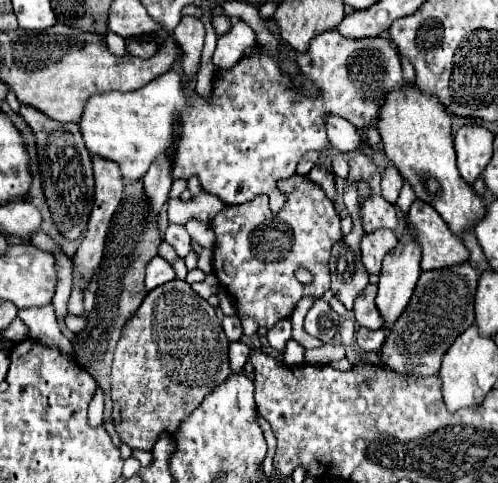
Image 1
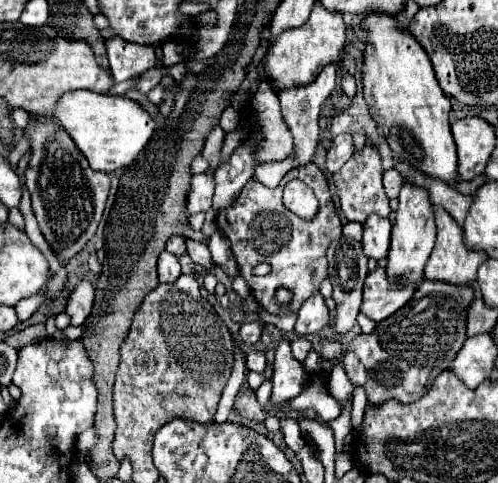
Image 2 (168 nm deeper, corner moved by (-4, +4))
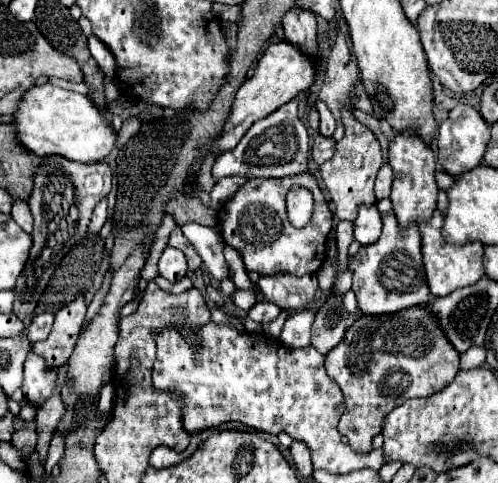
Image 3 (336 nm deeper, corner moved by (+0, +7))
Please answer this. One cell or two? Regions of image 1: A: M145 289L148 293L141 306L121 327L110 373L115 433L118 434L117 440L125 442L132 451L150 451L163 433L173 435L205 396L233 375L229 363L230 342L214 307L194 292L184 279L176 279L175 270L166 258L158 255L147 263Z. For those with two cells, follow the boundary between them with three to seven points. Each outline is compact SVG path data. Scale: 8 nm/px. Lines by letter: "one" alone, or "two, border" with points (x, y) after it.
A: two, border (175, 279), (170, 279), (148, 291)

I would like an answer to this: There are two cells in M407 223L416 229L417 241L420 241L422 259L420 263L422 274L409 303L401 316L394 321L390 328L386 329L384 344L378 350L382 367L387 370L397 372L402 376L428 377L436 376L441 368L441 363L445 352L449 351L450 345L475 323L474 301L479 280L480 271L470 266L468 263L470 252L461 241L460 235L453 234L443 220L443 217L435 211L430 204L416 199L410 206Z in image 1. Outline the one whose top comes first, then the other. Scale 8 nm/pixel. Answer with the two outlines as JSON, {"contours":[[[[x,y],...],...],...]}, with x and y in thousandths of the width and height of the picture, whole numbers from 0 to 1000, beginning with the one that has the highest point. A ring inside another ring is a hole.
{"contours":[[[[835,412],[823,431],[815,453],[835,474],[837,499],[843,499],[847,563],[884,561],[940,545],[944,522],[924,487],[906,480],[898,460],[863,422]]],[[[942,545],[926,547],[924,553],[888,555],[884,561],[847,563],[813,642],[789,673],[775,681],[771,712],[759,725],[767,760],[807,778],[880,776],[894,729],[900,729],[904,714],[954,669],[952,623],[964,565]]]]}

